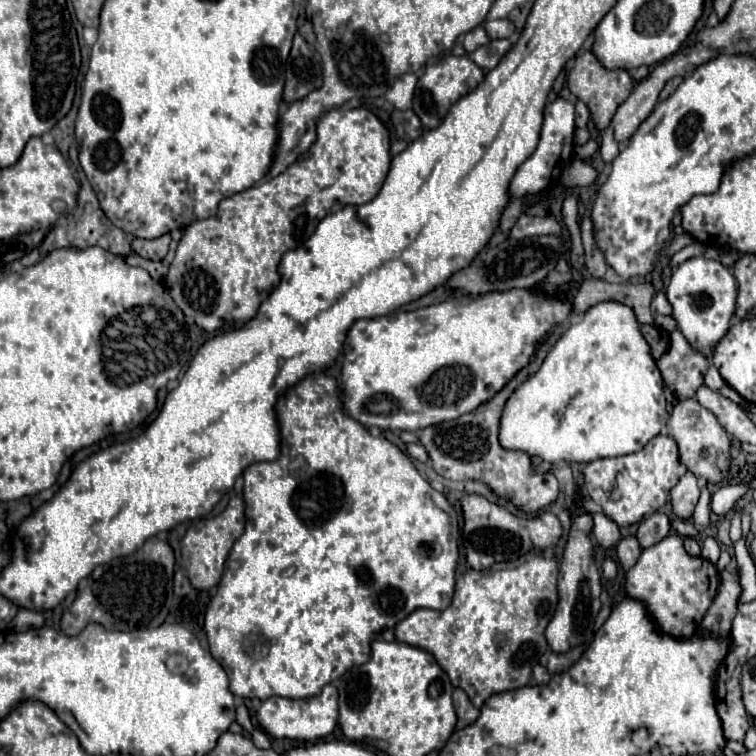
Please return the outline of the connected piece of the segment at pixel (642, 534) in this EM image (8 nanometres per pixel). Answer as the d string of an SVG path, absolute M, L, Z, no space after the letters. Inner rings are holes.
M660 512L644 518L636 530L636 538L642 548L654 546L656 542L666 538L668 534L670 534L670 520Z

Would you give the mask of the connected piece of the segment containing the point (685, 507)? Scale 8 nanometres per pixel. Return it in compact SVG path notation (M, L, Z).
M686 472L680 478L680 482L672 488L674 514L684 518L684 520L692 518L692 512L694 512L694 506L698 502L698 496L700 496L700 488L698 488L696 476L692 472Z

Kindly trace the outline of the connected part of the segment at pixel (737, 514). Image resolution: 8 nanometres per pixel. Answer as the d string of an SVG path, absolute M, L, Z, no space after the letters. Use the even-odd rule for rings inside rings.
M737 505L735 507L733 518L731 520L731 530L730 530L730 538L733 543L736 543L742 537L742 529L741 529L741 512L740 507Z

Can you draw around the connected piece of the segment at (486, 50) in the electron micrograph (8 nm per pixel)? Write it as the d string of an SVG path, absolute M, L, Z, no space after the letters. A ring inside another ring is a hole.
M490 40L486 46L482 46L476 52L472 52L470 58L482 70L490 70L502 60L502 56L506 54L506 50L510 50L510 46L512 46L512 40Z

